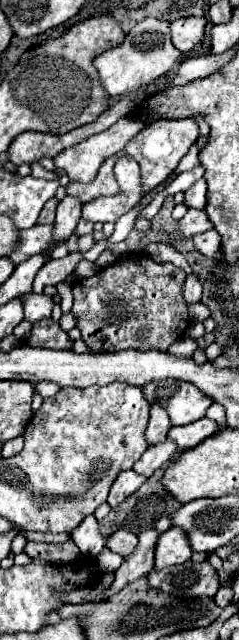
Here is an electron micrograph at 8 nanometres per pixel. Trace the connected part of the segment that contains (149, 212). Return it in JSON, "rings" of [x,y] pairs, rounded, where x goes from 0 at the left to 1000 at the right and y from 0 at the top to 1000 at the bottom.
{"rings":[[[690,295],[678,300],[653,303],[653,306],[636,311],[636,314],[594,328],[582,339],[603,339],[619,344],[636,344],[636,341],[661,333],[669,328],[690,306]]]}

